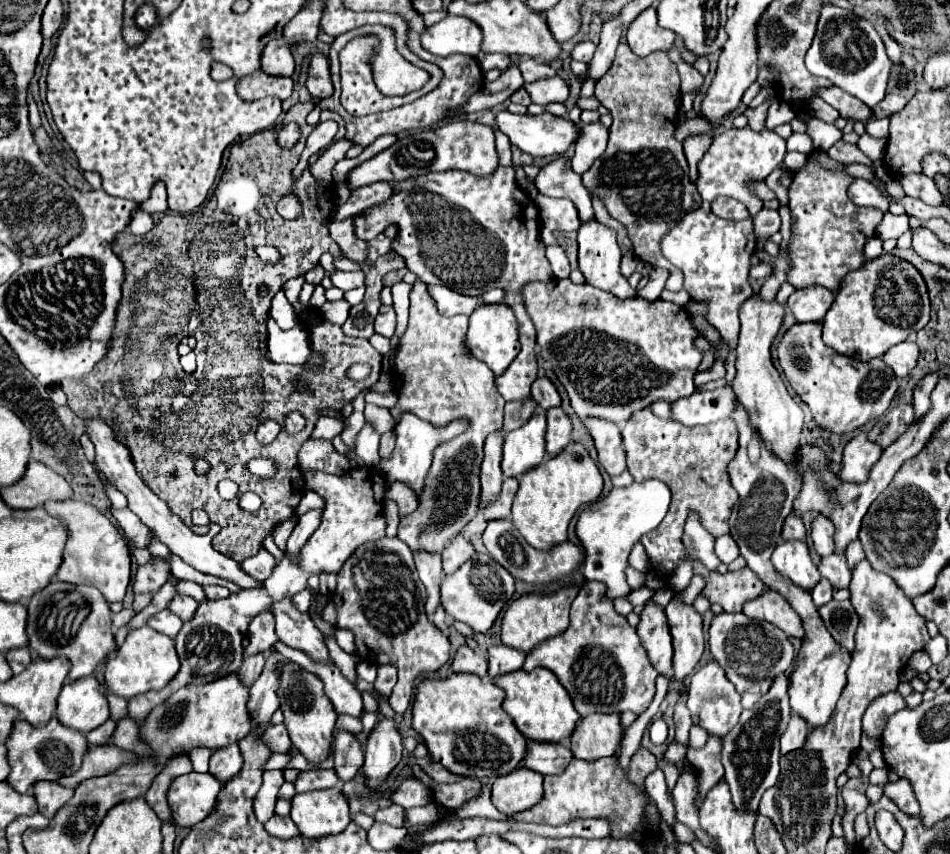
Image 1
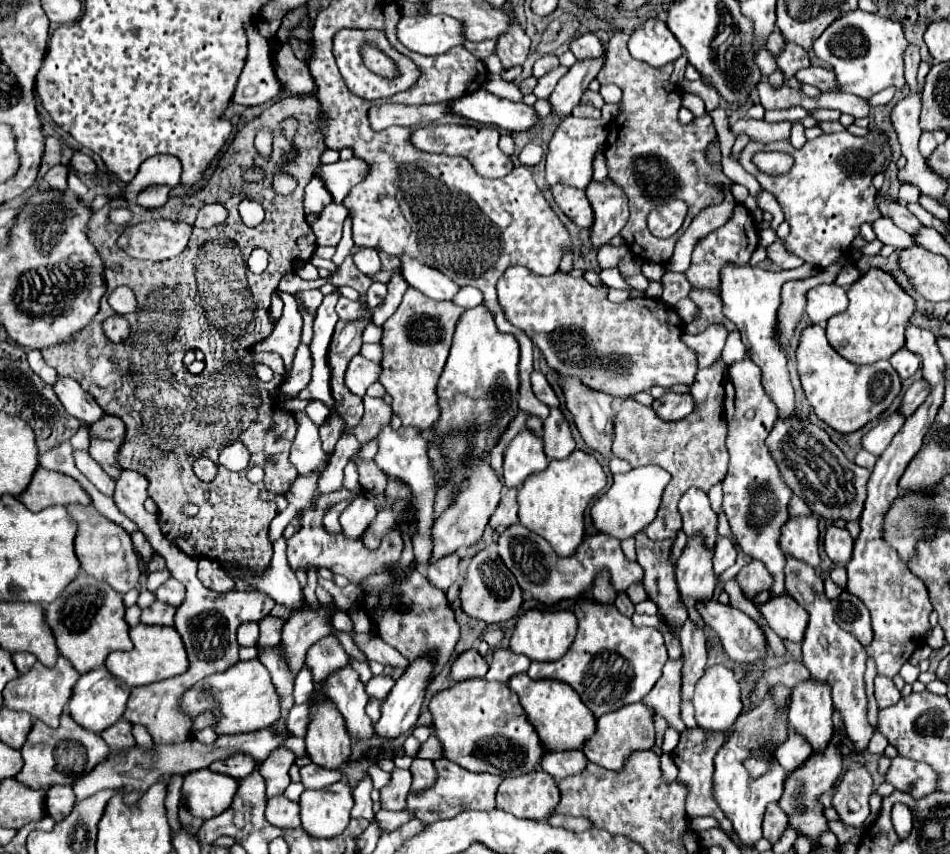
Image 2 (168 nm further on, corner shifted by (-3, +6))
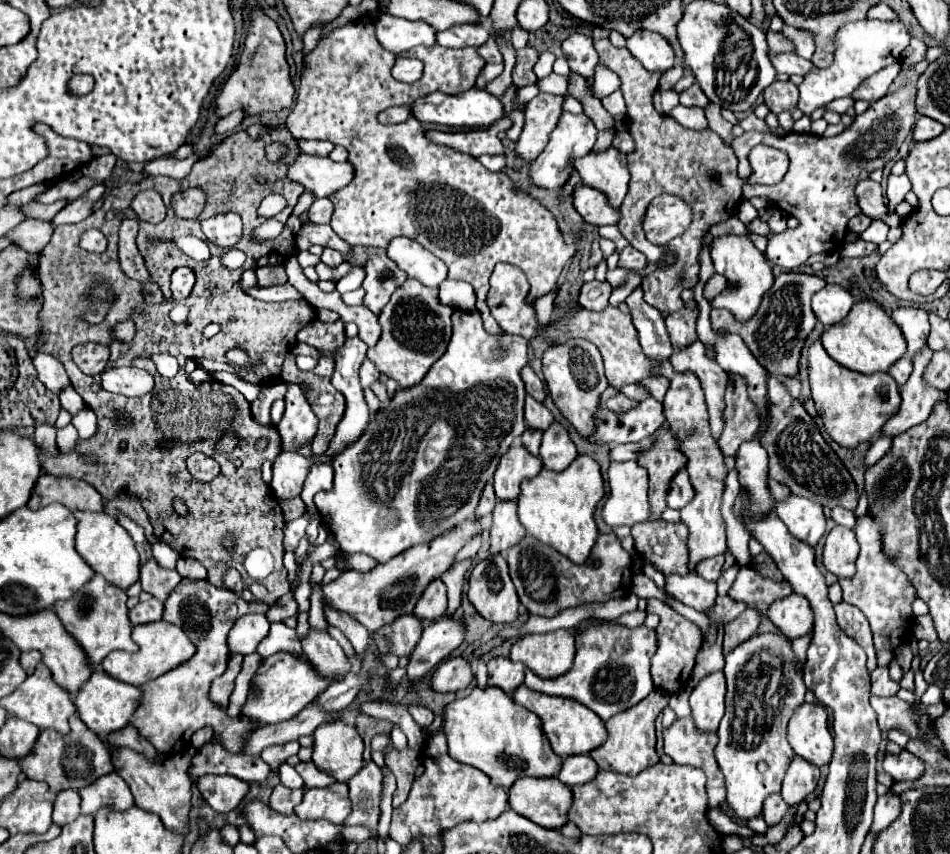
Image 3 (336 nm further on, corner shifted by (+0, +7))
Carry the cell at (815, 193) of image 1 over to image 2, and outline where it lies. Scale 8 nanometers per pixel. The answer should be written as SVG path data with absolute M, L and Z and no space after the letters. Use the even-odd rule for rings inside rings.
M849 131L821 135L807 141L801 149L795 149L789 141L783 143L755 143L749 141L739 153L739 163L747 173L751 173L759 185L773 193L783 209L785 221L791 225L791 233L783 239L785 249L805 263L819 269L829 267L851 247L851 241L859 235L861 223L873 223L879 219L879 209L875 205L875 193L871 179L873 175L887 169L891 161L891 145L883 131L869 131L865 137L855 137ZM757 151L785 151L793 155L795 165L787 175L771 177L761 173L751 157Z

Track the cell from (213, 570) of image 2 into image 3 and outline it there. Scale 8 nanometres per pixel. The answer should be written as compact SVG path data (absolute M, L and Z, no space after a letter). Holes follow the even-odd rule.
M180 558L176 570L178 570L180 576L184 576L184 578L192 578L192 580L206 580L206 578L208 578L206 568L204 568L200 562L196 562L194 558Z

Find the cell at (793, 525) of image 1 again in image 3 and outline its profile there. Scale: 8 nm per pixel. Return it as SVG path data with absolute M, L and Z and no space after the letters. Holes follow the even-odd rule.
M768 480L768 484L770 484L770 492L772 492L772 496L774 496L774 498L778 498L778 500L788 500L788 498L792 496L792 492L788 490L788 486L786 486L786 484L772 482L772 480Z

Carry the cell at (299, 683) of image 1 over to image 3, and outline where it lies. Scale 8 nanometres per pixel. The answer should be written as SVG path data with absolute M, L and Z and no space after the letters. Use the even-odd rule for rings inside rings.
M342 720L324 722L312 734L312 762L340 782L348 782L362 768L364 742L354 726Z

